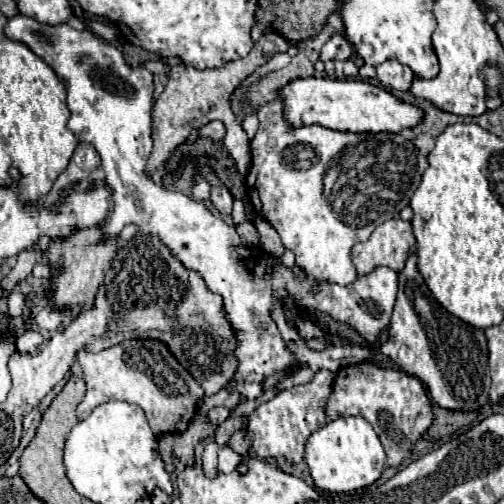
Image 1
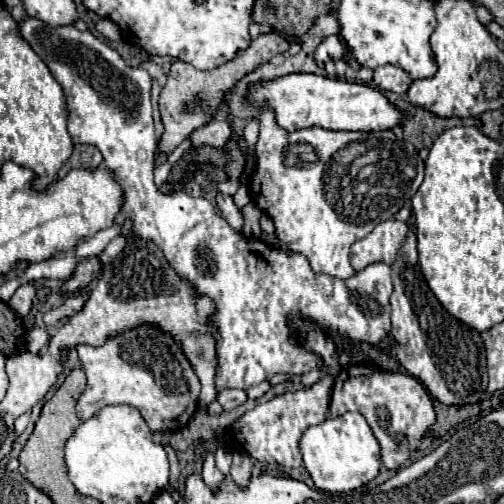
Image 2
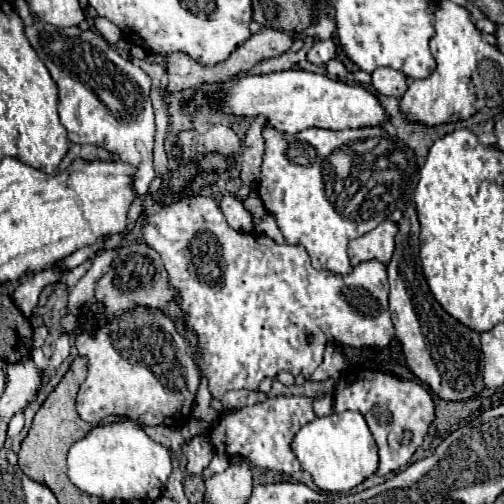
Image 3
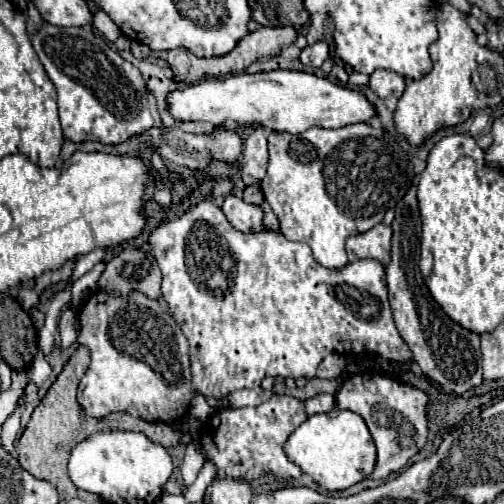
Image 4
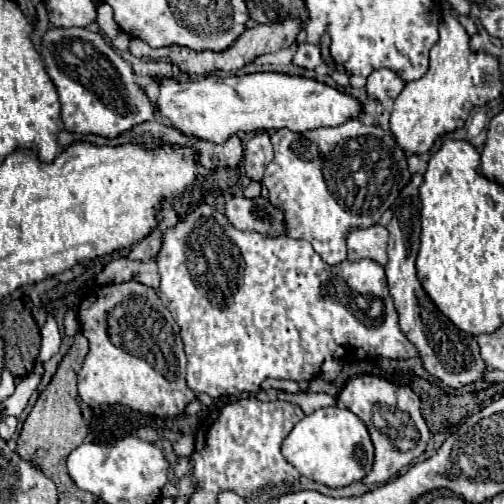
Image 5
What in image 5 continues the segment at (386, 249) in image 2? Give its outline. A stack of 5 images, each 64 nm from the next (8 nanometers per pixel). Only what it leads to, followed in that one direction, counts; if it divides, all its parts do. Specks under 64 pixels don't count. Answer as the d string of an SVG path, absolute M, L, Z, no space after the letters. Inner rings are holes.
M374 224L370 228L356 228L348 236L348 260L356 262L362 258L370 258L384 266L388 262L386 254L388 244L388 230L380 224Z

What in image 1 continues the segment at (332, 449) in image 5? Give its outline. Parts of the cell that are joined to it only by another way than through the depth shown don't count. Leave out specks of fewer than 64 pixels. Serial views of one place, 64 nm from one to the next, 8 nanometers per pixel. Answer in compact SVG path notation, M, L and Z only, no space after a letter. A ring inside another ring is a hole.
M344 416L310 434L304 448L314 486L328 492L354 492L376 482L384 470L384 448L374 428L362 416Z

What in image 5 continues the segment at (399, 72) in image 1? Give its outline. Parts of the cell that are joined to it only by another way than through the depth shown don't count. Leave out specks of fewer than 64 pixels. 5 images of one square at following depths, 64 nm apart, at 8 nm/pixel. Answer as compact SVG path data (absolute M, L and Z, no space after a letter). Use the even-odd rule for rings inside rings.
M374 70L368 76L368 84L366 84L366 92L368 98L374 98L378 102L382 102L384 98L396 98L404 88L404 82L398 74L394 74L392 70Z

